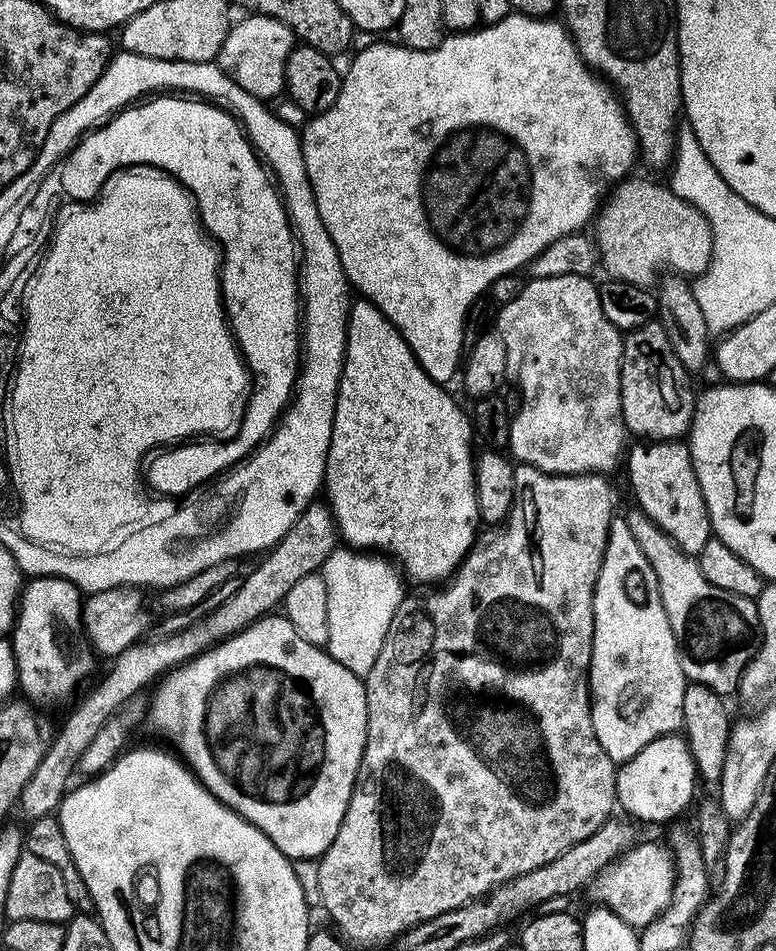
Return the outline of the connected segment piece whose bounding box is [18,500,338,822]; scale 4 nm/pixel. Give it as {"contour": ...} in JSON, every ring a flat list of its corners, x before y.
{"contour":[[315,500,305,507,295,524,262,558,265,559,245,578,242,586,213,612,212,618,158,642,139,641,137,646,127,648,122,655,115,657,111,661,112,669,105,674,104,681,65,718,64,725,56,732,56,737,53,740,51,737,50,743,45,747,42,762,38,770,34,770,30,782,26,782,18,801,18,812,25,816,25,821,40,820,43,816,53,815,59,809,60,801,69,791,68,779,74,776,80,752,90,746,102,725,110,717,117,715,119,708,116,707,119,704,124,704,131,696,138,695,148,683,151,685,157,678,207,651,214,643,236,635,253,621,273,611,273,607,277,607,284,600,295,583,317,573,323,567,326,558,337,546,338,525,331,509,323,501]]}

